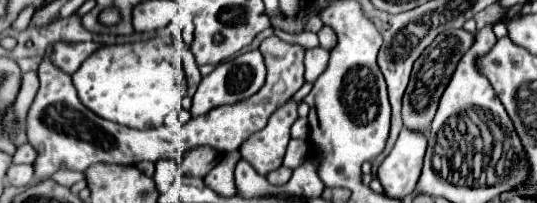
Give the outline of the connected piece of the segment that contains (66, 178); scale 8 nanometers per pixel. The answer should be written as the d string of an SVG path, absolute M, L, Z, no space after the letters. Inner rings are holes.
M62 169L62 171L58 171L52 179L54 179L56 183L64 185L64 187L72 187L74 183L78 183L78 181L82 181L82 179L86 179L86 177L84 177L84 173L72 173L72 171L68 171L68 169Z

